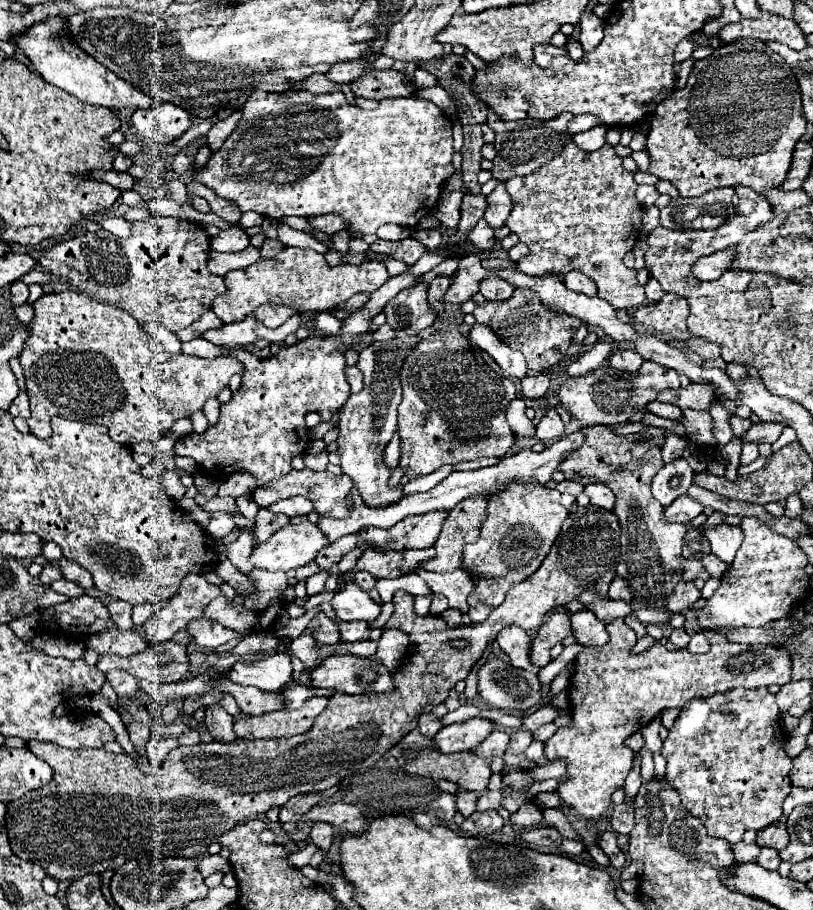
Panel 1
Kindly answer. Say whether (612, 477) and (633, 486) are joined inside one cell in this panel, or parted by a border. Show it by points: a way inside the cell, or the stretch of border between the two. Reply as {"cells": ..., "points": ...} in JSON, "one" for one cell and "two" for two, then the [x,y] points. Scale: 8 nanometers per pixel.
{"cells":"one","points":[[622,483]]}

